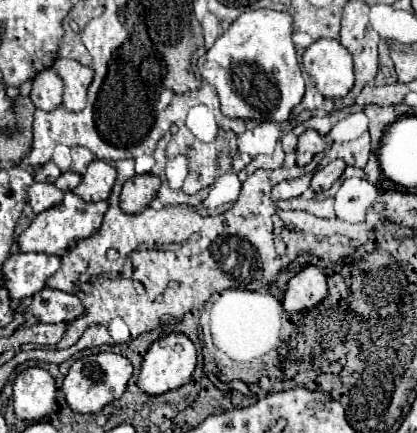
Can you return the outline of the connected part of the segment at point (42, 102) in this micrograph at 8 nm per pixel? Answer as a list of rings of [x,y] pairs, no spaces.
[[[44,67],[32,79],[30,99],[38,109],[44,109],[44,111],[52,111],[62,103],[62,79],[56,75],[52,67]]]

